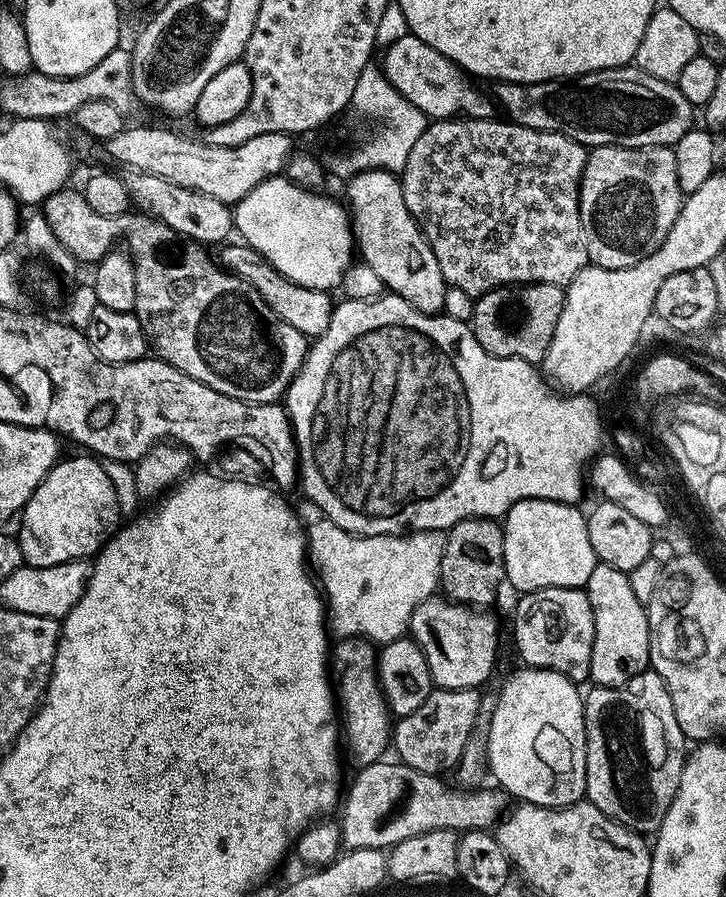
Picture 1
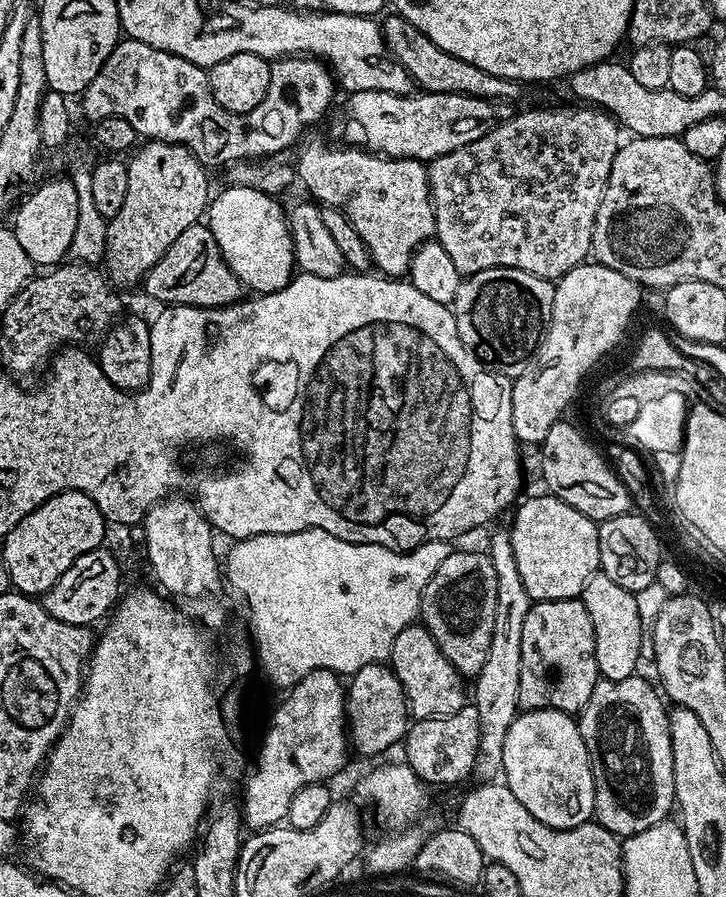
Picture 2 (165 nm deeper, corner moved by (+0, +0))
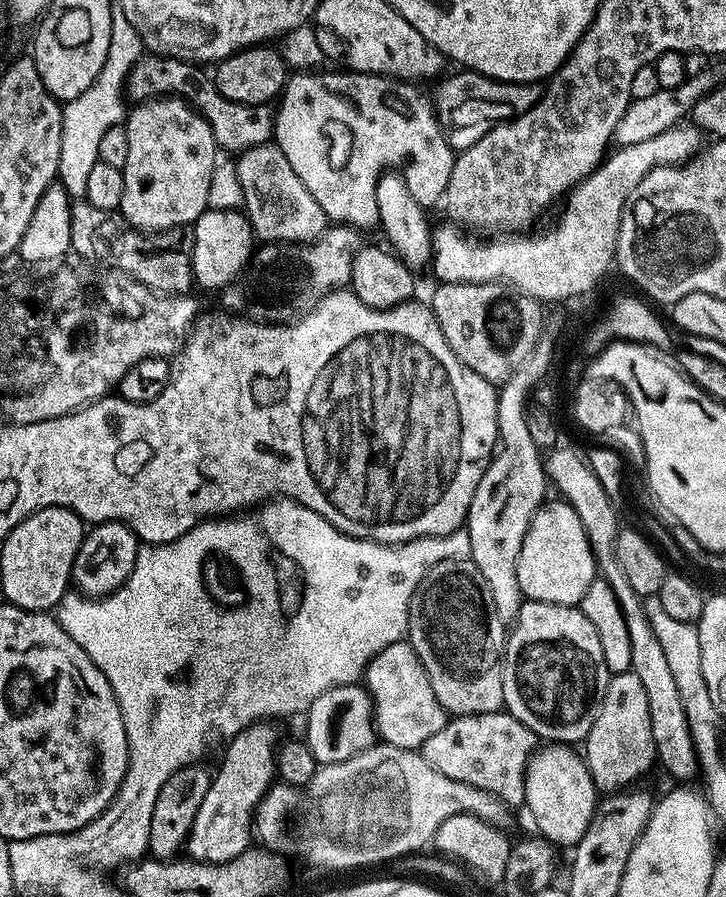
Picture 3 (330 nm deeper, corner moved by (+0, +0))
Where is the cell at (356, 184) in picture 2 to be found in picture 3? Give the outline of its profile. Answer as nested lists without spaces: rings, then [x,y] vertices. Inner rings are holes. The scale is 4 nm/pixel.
[[[300,70],[295,74],[289,75],[284,91],[278,97],[280,109],[277,107],[274,112],[274,143],[280,147],[282,154],[286,154],[286,162],[290,162],[290,167],[294,169],[294,174],[298,174],[302,186],[306,186],[306,190],[310,190],[310,194],[314,194],[314,202],[318,202],[318,206],[322,206],[322,210],[328,215],[329,221],[335,222],[340,226],[351,226],[357,230],[365,230],[364,228],[375,229],[380,223],[376,187],[381,176],[389,170],[399,171],[406,182],[406,186],[410,186],[410,194],[414,194],[414,198],[423,208],[432,210],[435,204],[437,207],[446,194],[446,186],[450,182],[450,170],[454,170],[457,153],[452,149],[447,138],[444,137],[444,131],[436,117],[433,97],[429,93],[427,96],[420,89],[423,87],[391,76],[379,76],[373,72],[353,72],[351,70],[343,70],[344,72],[324,71]]]

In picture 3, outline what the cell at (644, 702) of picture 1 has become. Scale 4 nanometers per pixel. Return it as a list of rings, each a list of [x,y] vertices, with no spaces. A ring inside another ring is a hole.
[[[632,672],[615,673],[608,681],[608,689],[600,703],[600,712],[594,718],[594,726],[590,726],[588,737],[582,741],[582,755],[590,770],[590,778],[597,789],[604,794],[615,794],[633,787],[635,780],[640,780],[652,764],[657,763],[654,734],[650,734],[650,705],[646,703],[646,690],[642,681]]]

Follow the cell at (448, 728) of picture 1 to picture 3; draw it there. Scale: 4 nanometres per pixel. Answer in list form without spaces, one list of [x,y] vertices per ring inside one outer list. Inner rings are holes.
[[[501,710],[490,714],[453,716],[445,722],[442,730],[426,738],[418,751],[426,766],[434,766],[438,774],[486,790],[505,806],[520,806],[524,802],[524,771],[537,747],[536,735],[509,712]]]

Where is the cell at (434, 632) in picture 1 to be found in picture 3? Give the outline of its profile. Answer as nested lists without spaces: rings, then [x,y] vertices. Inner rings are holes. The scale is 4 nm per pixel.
[[[407,639],[394,642],[379,652],[364,671],[362,684],[372,696],[376,734],[385,744],[418,750],[422,742],[442,730],[450,718],[438,698],[434,698],[430,678],[426,678],[426,670]]]

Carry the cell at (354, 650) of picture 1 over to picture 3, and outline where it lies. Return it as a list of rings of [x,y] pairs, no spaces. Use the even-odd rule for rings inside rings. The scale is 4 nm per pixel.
[[[257,722],[227,741],[220,769],[215,769],[210,790],[206,790],[206,798],[194,814],[194,826],[188,835],[187,855],[199,864],[230,862],[253,843],[256,808],[277,779],[278,739],[272,727],[271,723]]]

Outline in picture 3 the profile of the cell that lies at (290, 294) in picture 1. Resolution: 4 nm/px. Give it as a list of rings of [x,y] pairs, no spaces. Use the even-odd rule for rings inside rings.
[[[80,198],[70,210],[71,251],[89,262],[125,272],[131,279],[144,283],[157,294],[188,294],[193,291],[191,251],[176,248],[180,240],[176,234],[168,234],[163,239],[141,232],[131,227],[119,211],[102,210],[99,206],[90,206],[90,202]]]

